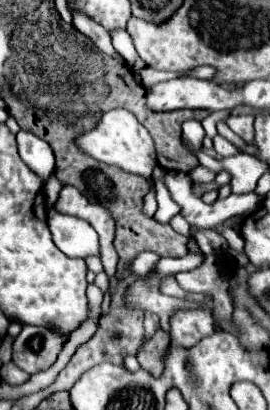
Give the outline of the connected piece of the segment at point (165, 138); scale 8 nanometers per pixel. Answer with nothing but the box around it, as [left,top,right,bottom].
[147,109,209,173]

